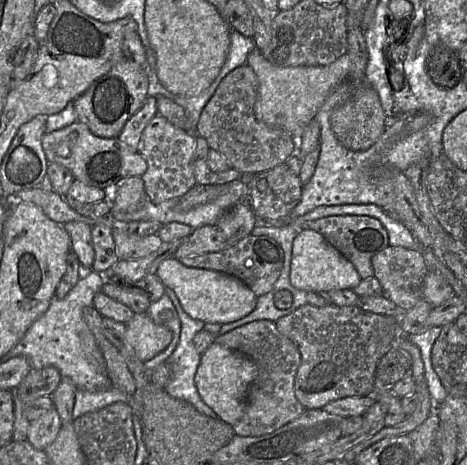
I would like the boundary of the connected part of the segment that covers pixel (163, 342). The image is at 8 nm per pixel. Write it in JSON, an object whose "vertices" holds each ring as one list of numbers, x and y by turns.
{"vertices":[[134,313,126,323,122,341,143,362,151,360,167,348,172,332,164,325,155,324,147,313]]}

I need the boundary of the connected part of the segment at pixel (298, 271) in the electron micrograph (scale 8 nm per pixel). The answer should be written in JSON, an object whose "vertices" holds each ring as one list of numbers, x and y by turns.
{"vertices":[[306,229,299,232,292,245,291,284,306,292,354,289,361,281,356,268,320,233]]}

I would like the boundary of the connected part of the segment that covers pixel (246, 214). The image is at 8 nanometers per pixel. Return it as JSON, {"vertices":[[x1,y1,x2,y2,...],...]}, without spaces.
{"vertices":[[244,200,228,211,213,225,195,228,175,251,173,258,179,260,188,255,222,251,251,234,258,218,249,200]]}

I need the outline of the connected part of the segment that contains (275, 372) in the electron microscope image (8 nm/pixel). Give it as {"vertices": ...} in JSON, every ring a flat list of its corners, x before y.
{"vertices":[[256,320,247,323,217,336,215,343,245,355,258,369,248,390,244,413,233,425,236,435,260,436,271,433,298,418,306,410,294,391,295,376,301,363,300,352,293,341,277,330,275,322]]}

